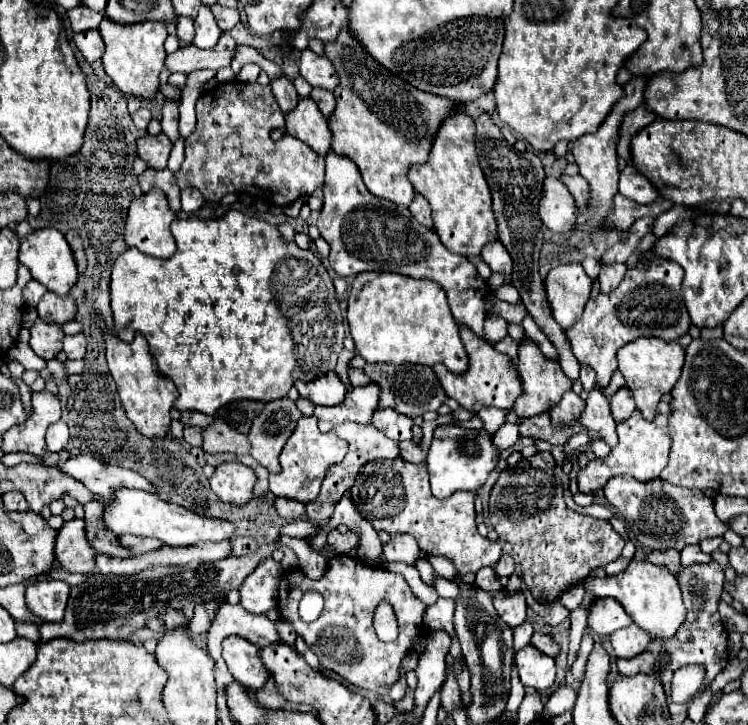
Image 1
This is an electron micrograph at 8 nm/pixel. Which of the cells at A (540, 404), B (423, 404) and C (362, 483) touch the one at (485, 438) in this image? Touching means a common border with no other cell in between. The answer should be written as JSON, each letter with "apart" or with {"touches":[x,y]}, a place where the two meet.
{"A":"apart","B":"apart","C":{"touches":[445,497]}}

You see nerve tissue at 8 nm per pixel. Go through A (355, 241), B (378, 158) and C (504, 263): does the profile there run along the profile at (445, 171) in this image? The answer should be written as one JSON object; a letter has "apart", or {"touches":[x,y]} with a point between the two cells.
{"A":{"touches":[446,248]},"B":{"touches":[429,153]},"C":{"touches":[487,244]}}

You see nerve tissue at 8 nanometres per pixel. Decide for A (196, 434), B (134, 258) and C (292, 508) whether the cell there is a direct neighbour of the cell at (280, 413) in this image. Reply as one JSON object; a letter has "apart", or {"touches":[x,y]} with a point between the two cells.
{"A":"apart","B":{"touches":[274,399]},"C":"apart"}

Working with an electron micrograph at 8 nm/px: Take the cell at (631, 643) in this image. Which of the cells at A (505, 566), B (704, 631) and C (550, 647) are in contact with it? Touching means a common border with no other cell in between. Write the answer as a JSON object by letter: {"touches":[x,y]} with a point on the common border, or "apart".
{"A":"apart","B":{"touches":[638,654]},"C":"apart"}

